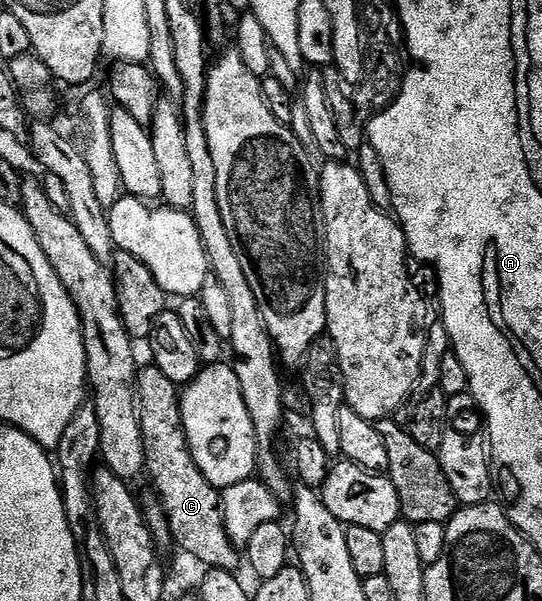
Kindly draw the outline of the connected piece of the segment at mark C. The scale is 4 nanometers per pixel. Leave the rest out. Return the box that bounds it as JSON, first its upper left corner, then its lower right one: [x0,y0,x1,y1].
[136,364,240,571]

